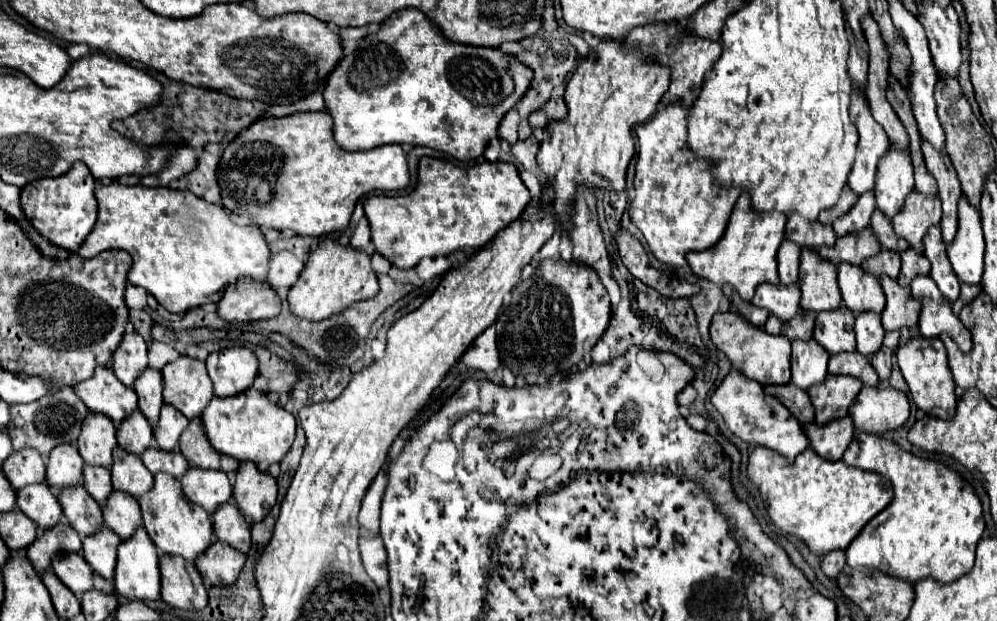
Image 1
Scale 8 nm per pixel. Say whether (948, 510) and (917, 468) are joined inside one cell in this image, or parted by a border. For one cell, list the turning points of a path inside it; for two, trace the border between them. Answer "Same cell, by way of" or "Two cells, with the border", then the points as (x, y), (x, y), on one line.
Same cell, by way of (937, 487)

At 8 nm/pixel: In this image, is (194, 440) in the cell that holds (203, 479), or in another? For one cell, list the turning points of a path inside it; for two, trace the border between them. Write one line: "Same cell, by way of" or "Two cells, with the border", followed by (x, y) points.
Two cells, with the border (190, 467), (202, 468), (203, 470), (221, 471), (225, 472), (225, 474), (232, 476)

